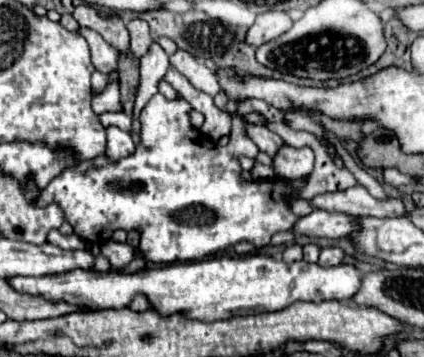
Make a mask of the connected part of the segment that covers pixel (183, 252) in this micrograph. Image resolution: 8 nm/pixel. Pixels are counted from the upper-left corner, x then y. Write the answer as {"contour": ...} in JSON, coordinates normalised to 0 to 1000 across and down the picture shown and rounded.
{"contour":[[[366,263],[347,297],[333,308],[333,398],[323,403],[318,426],[281,454],[257,454],[248,437],[219,443],[210,454],[191,454],[172,476],[153,476],[144,493],[125,499],[116,521],[97,538],[87,577],[111,577],[134,566],[158,622],[172,633],[177,655],[215,683],[233,683],[238,672],[257,672],[262,650],[290,644],[328,644],[333,683],[328,706],[370,739],[408,739],[408,734],[450,734],[479,728],[507,706],[521,706],[559,678],[592,678],[597,689],[616,695],[630,689],[639,661],[667,644],[686,644],[696,605],[682,588],[682,571],[705,555],[724,504],[639,504],[639,510],[568,510],[568,465],[559,437],[601,443],[611,415],[578,381],[578,350],[568,331],[554,325],[545,350],[545,381],[535,409],[517,409],[483,381],[472,381],[446,336],[450,297],[422,280],[389,280],[380,263]]]}

